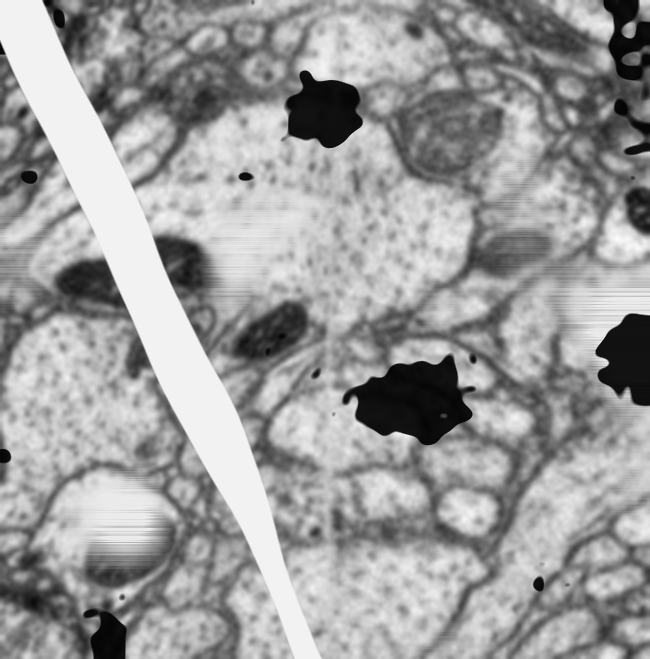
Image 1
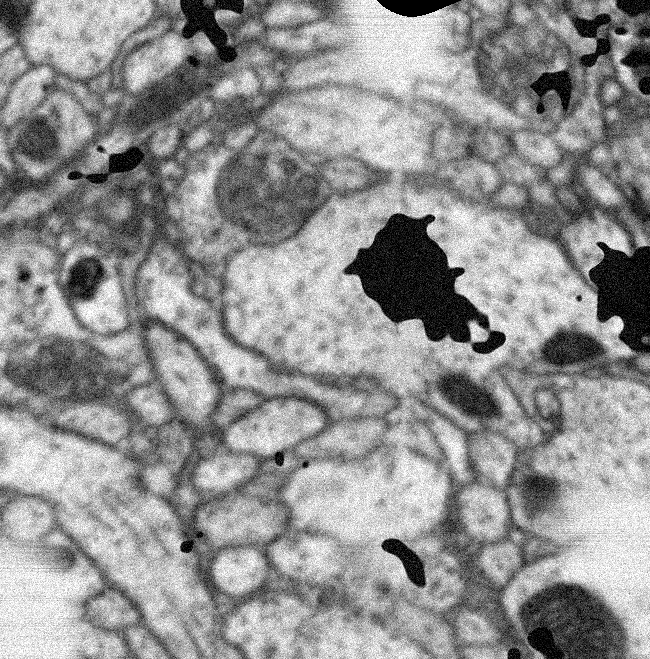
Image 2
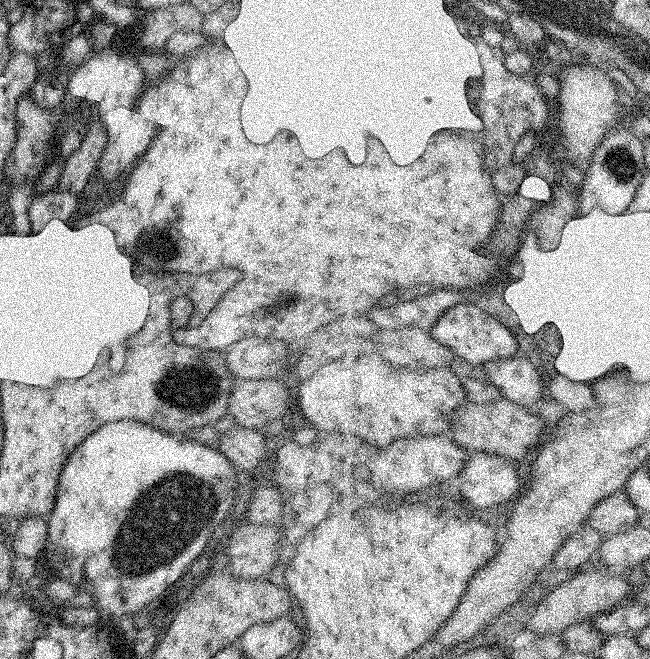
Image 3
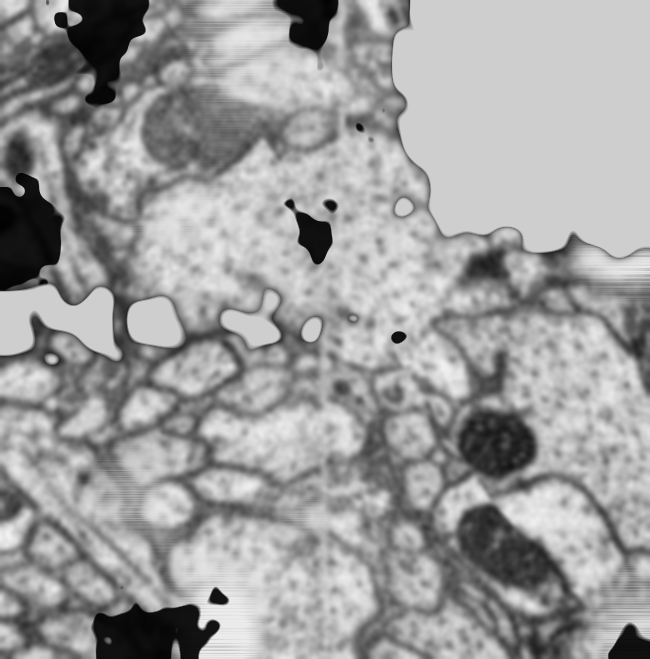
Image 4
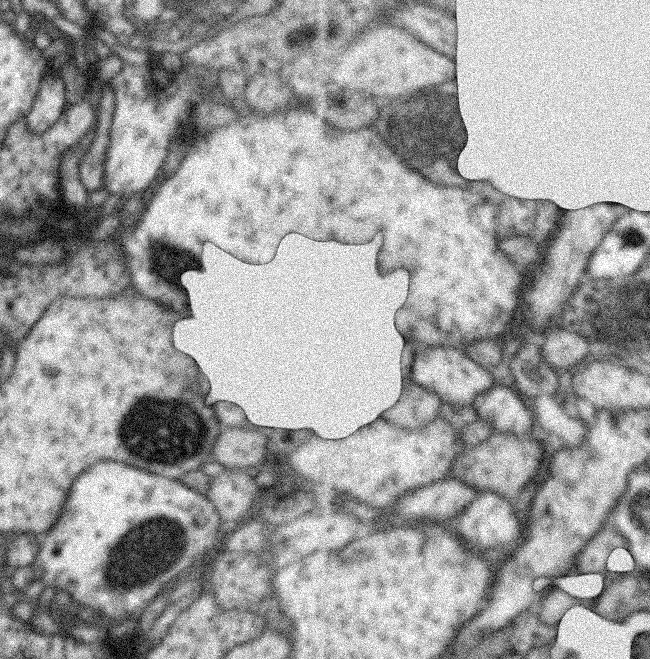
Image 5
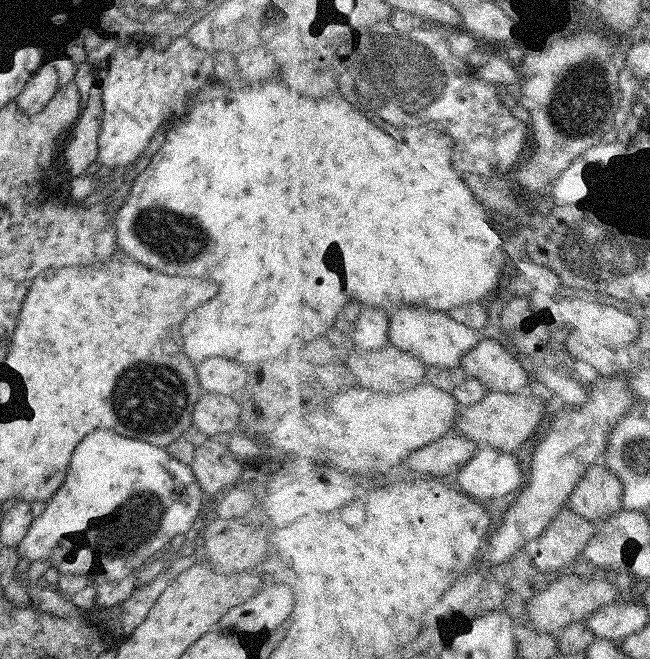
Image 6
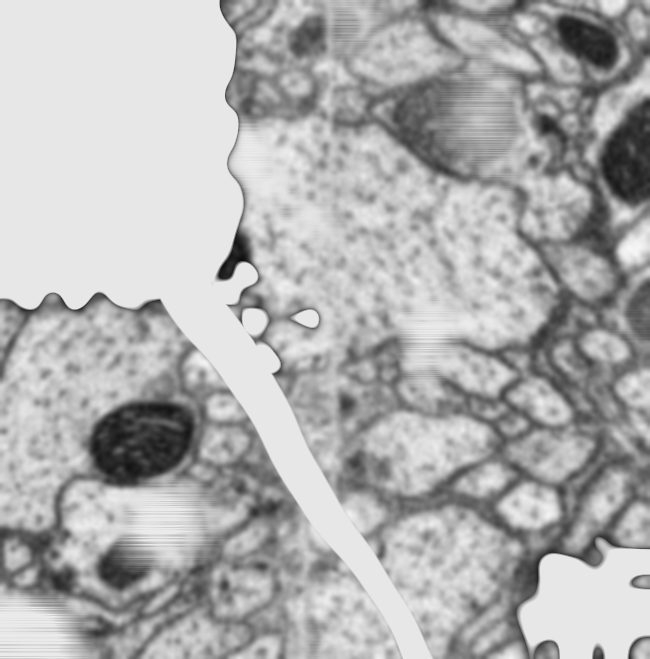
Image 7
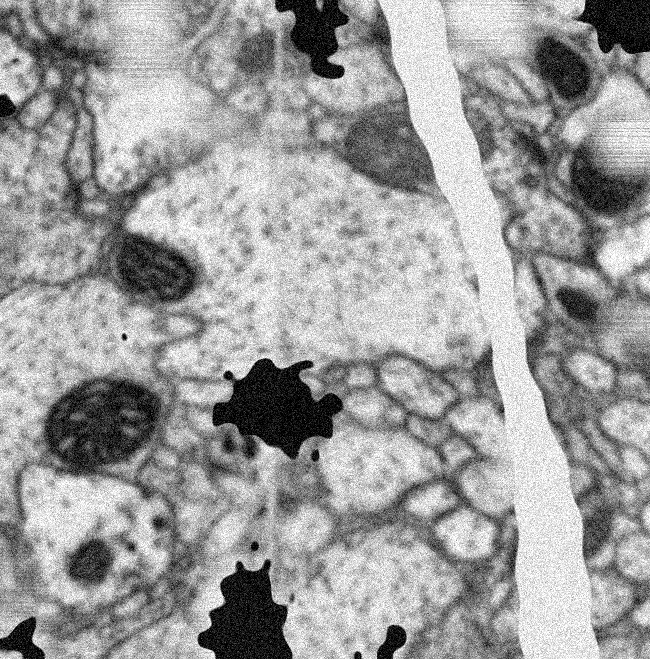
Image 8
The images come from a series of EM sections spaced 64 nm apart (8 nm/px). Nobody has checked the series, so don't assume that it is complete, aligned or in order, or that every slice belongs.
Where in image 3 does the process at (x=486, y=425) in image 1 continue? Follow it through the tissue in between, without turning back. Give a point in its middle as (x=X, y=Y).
(x=520, y=380)

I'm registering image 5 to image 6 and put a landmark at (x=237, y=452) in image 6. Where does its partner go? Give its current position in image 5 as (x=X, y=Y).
(x=265, y=482)

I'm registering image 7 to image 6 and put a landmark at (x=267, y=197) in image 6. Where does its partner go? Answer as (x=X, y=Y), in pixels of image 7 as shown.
(x=299, y=220)

